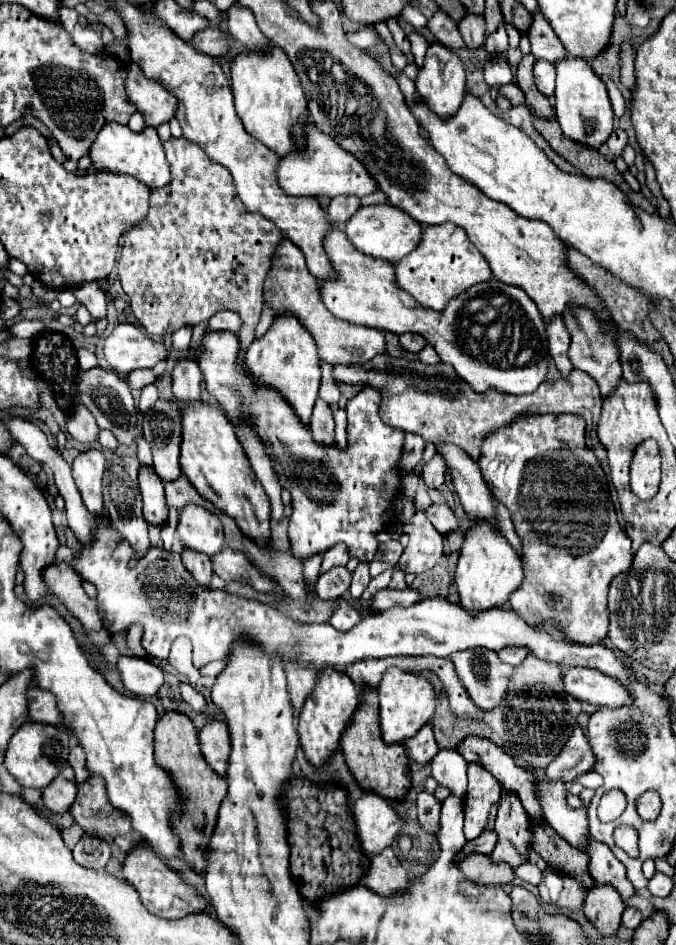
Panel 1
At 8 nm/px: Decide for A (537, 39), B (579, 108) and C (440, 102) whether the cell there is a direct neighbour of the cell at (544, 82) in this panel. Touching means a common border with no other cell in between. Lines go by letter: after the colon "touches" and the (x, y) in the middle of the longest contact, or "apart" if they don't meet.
A: touches (546, 60)
B: touches (555, 79)
C: apart

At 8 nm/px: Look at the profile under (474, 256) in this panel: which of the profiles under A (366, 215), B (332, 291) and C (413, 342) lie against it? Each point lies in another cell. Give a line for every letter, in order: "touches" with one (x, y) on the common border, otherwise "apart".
A: touches (414, 248)
B: touches (425, 305)
C: apart

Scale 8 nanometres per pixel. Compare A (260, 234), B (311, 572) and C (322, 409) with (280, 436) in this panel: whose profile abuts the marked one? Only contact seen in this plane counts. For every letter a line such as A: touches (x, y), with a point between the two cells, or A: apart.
A: touches (239, 342)
B: touches (311, 556)
C: touches (315, 439)

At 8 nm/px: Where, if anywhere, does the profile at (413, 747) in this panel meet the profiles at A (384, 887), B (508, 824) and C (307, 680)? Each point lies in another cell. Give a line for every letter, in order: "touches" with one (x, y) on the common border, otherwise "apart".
A: apart
B: apart
C: apart

